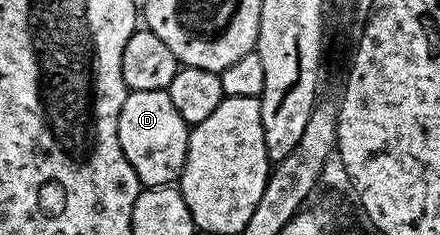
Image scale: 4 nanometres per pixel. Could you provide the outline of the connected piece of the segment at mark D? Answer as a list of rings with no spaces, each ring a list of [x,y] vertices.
[[[161,90],[128,91],[121,106],[121,118],[117,122],[117,134],[121,150],[133,166],[143,188],[166,188],[174,185],[183,175],[187,161],[187,137],[189,125],[173,106],[173,98]]]

